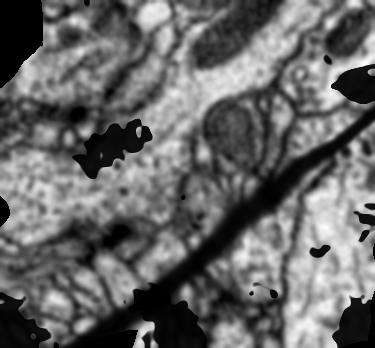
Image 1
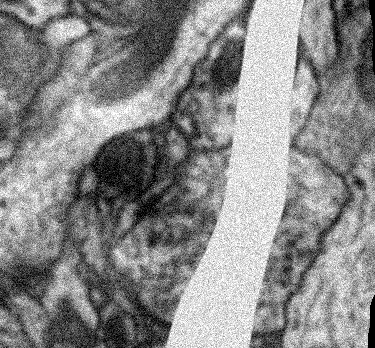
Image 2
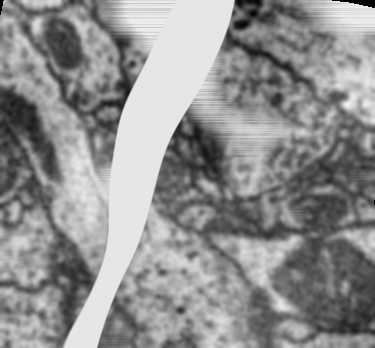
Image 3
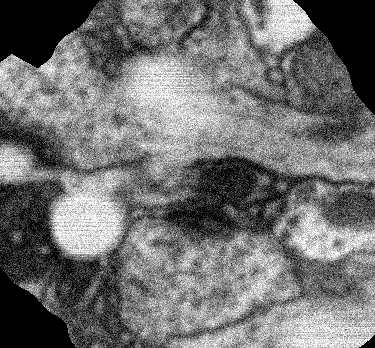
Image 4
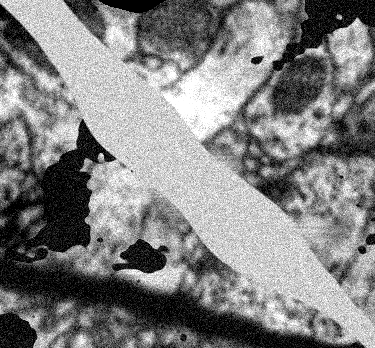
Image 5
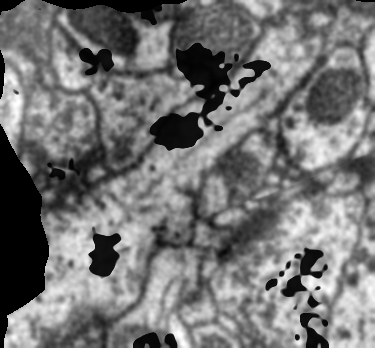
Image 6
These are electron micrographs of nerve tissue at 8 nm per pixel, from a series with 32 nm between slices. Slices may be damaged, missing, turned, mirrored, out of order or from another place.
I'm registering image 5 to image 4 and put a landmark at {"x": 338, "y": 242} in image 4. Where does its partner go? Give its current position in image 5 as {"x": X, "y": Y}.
{"x": 317, "y": 112}

